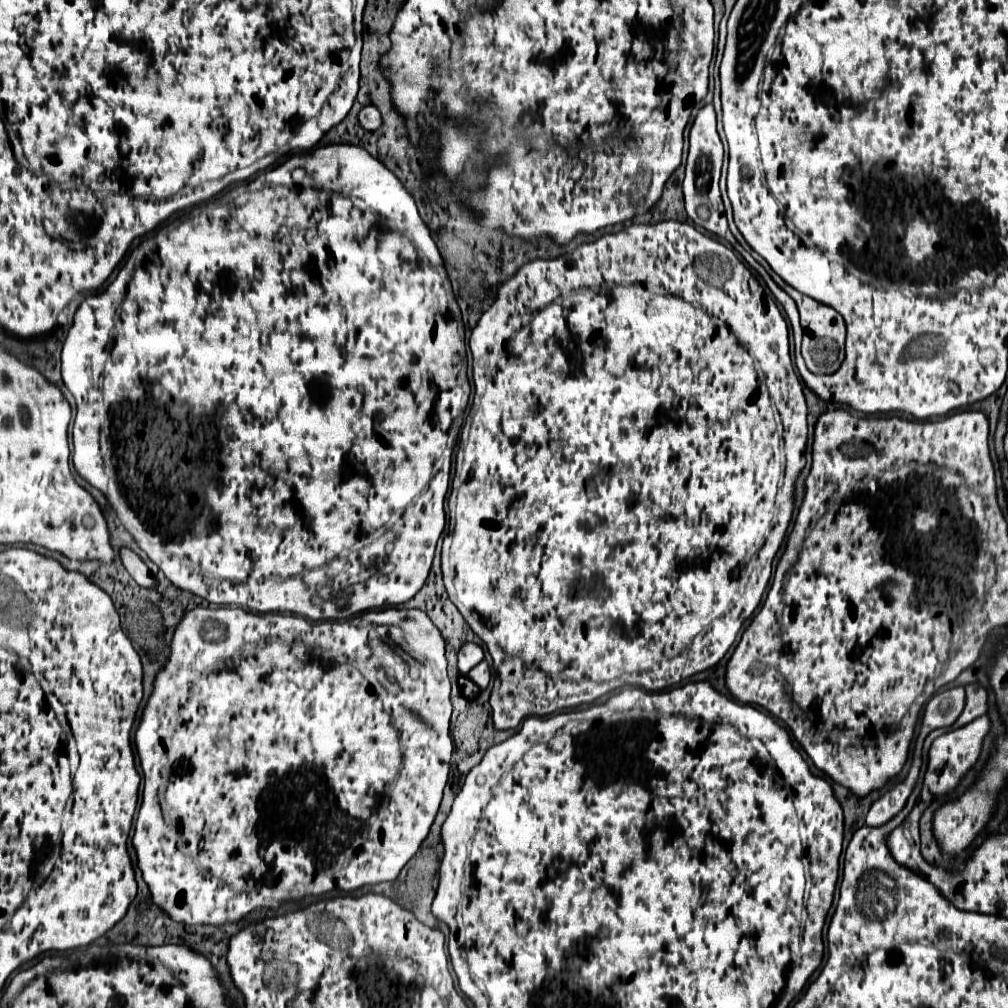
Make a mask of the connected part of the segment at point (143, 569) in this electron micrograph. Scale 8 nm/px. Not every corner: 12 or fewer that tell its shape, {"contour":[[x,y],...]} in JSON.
{"contour":[[121,547],[123,567],[143,589],[155,589],[157,579],[129,547]]}

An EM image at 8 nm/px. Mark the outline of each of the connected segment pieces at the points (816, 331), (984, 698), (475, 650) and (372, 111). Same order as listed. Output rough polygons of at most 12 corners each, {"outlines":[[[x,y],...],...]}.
{"outlines":[[[781,277],[801,313],[803,359],[835,373],[845,359],[845,321]],[[969,683],[967,705],[953,727],[963,727],[989,711],[989,693]],[[467,643],[459,651],[459,671],[467,675],[481,661],[483,649]],[[365,107],[359,123],[367,131],[379,129],[383,119],[377,107]]]}

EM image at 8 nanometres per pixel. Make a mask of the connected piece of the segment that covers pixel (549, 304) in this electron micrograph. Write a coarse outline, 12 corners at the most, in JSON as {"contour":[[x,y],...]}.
{"contour":[[689,223],[501,285],[441,549],[493,727],[675,687],[805,467]]}

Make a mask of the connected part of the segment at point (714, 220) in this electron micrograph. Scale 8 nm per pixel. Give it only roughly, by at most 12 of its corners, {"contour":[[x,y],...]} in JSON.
{"contour":[[715,109],[689,131],[683,179],[693,223],[747,251],[727,227],[719,193],[723,145]]}

